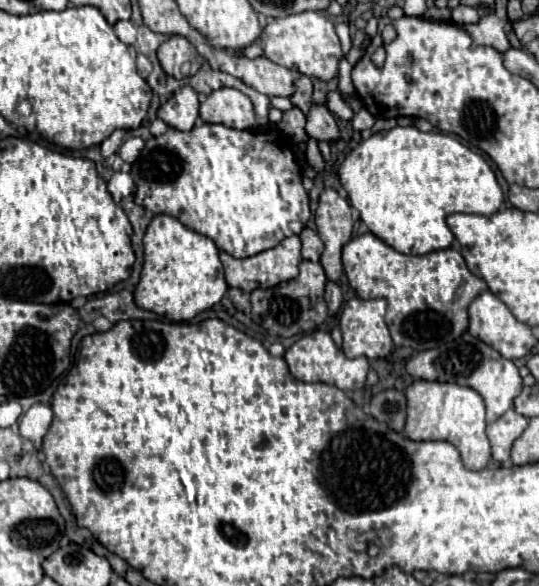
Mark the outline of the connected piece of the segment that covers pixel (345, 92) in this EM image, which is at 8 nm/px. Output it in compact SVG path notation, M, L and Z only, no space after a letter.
M345 58L339 64L339 92L345 100L347 98L357 98L357 92L355 92L353 82L351 82L351 64Z

